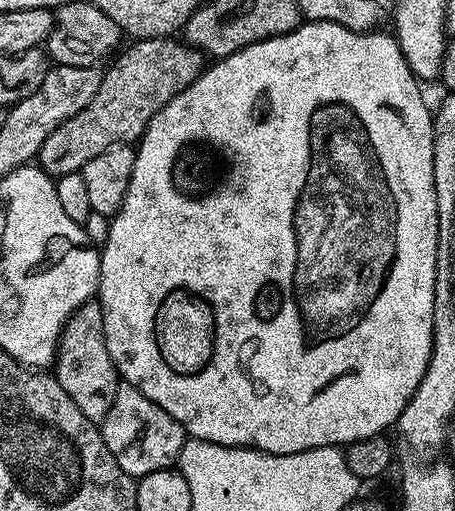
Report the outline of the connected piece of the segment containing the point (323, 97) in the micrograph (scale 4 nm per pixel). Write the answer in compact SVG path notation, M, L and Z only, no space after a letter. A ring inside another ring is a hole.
M303 21L295 30L284 36L269 38L251 46L245 46L227 58L217 59L213 64L207 65L200 77L184 92L180 92L148 124L148 128L138 139L134 151L134 167L132 176L128 180L128 192L124 196L122 206L117 214L110 218L110 231L108 240L100 248L100 276L98 277L97 301L102 303L104 312L104 336L108 344L108 356L112 356L112 364L118 369L119 379L125 385L136 388L152 400L152 404L160 404L172 420L176 420L186 429L187 435L199 438L212 444L221 446L245 446L252 450L263 450L265 454L295 454L311 450L317 446L337 446L345 448L351 442L364 440L368 436L389 431L397 423L400 412L412 400L424 372L428 368L428 360L432 352L434 329L432 328L432 312L434 311L434 289L436 288L436 244L438 243L438 209L436 208L436 184L434 183L434 119L432 110L426 107L422 99L423 87L414 73L408 68L404 56L400 52L398 42L393 33L382 31L382 28L372 30L349 30L335 22ZM174 286L194 286L194 290L202 290L210 302L214 302L214 310L218 310L218 350L214 354L214 366L206 370L206 374L198 374L198 378L178 378L162 366L162 358L158 358L158 350L154 350L154 334L150 334L150 317L154 314L154 306L162 299L162 294Z

